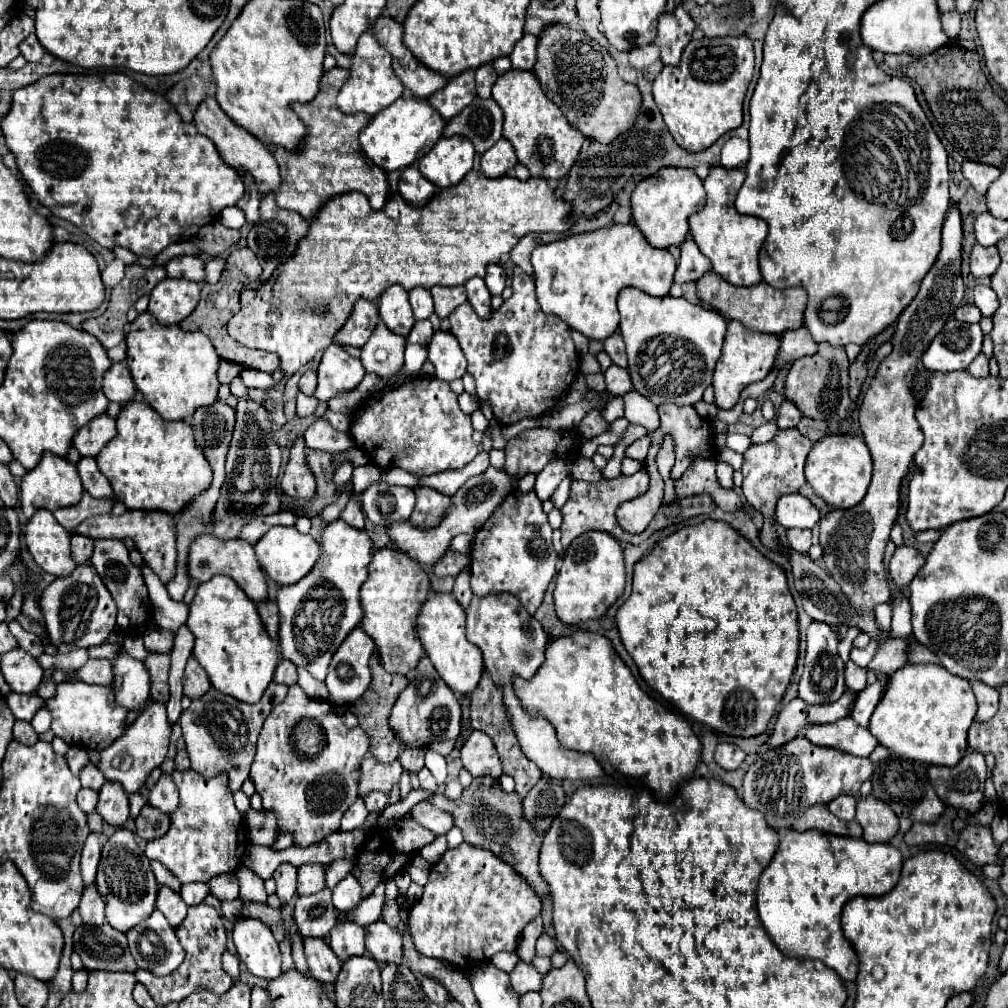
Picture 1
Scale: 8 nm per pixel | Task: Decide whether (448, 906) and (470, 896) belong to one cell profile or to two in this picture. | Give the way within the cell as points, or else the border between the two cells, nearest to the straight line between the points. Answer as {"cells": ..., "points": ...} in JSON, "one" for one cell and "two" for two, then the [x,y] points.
{"cells":"one","points":[[454,892]]}

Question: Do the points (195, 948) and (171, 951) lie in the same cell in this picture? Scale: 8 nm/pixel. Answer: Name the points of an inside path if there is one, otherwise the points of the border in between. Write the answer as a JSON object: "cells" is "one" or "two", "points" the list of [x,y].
{"cells":"two","points":[[160,977],[171,975],[182,965],[183,960],[186,958],[186,950],[183,950],[181,941],[176,935],[176,928]]}

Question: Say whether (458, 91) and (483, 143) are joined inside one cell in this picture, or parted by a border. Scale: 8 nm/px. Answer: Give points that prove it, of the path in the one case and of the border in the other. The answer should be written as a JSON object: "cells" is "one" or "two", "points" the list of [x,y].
{"cells":"two","points":[[447,122],[456,115],[461,114],[477,96]]}

